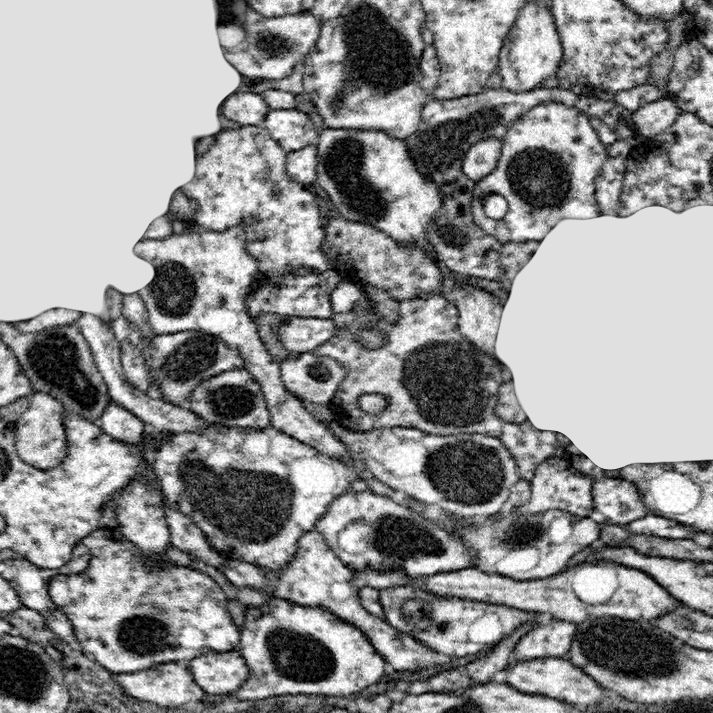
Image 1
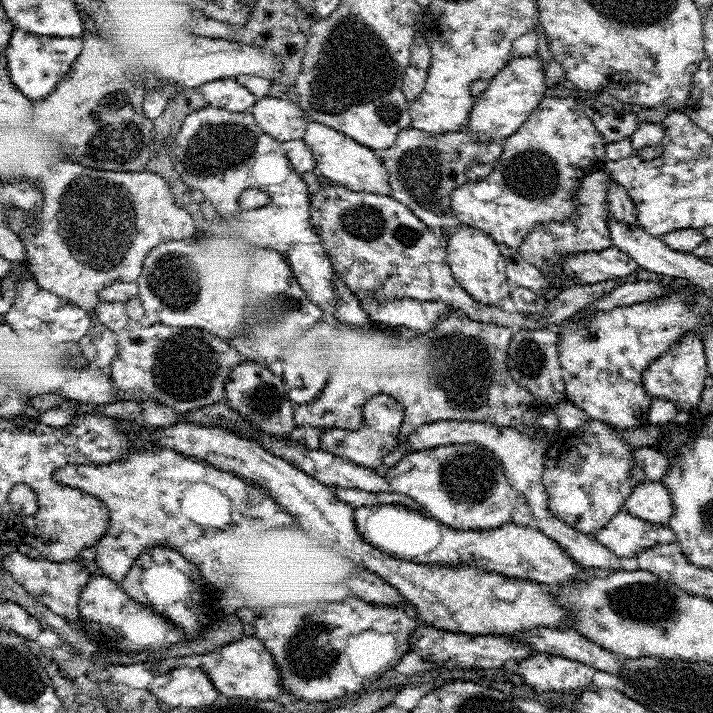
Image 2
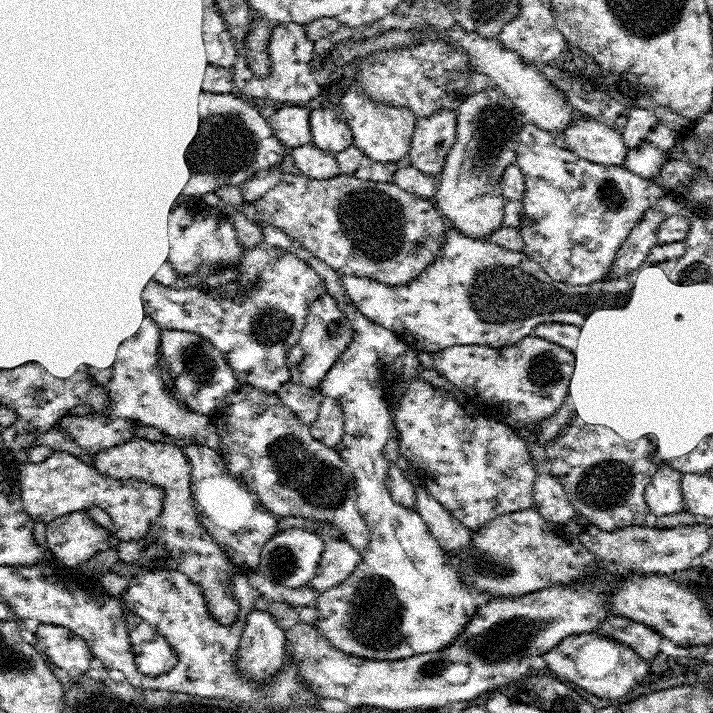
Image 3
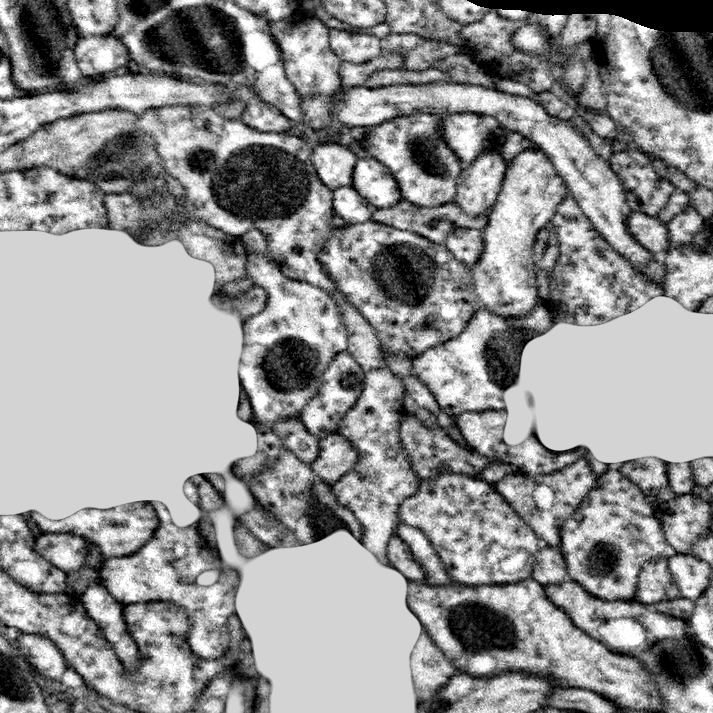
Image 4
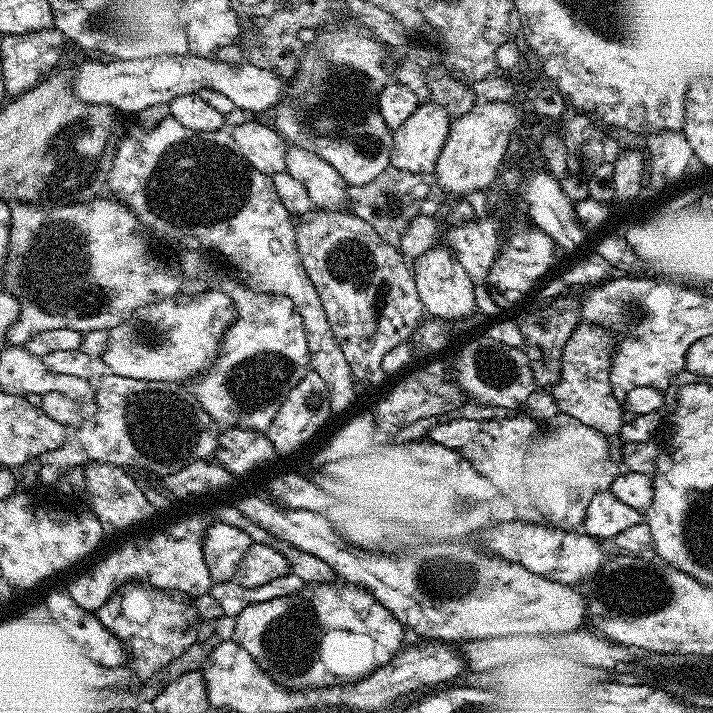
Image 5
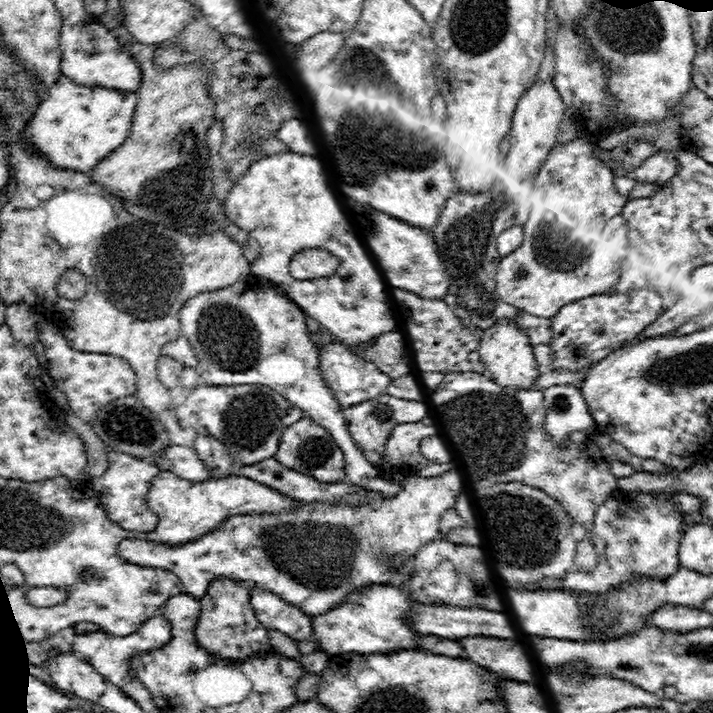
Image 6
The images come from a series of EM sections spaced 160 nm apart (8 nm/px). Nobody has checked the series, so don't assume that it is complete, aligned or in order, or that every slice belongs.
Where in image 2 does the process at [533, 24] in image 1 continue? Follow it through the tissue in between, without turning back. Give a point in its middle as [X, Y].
[499, 112]

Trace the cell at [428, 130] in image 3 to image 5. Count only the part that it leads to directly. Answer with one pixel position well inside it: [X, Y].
[417, 145]

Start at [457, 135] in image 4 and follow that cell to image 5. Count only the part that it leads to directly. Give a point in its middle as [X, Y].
[396, 103]

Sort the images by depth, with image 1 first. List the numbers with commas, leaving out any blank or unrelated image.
1, 6, 2, 5, 4, 3

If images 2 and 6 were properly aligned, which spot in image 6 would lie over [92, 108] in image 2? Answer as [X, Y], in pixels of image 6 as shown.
[141, 159]

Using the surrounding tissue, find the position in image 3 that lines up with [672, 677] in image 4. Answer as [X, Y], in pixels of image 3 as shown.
[686, 591]

